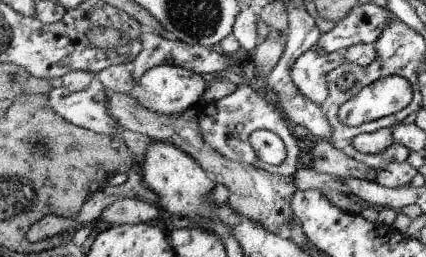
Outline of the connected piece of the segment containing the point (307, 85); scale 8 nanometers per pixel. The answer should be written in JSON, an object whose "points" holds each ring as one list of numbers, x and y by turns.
{"points":[[308,50,302,54,291,69,291,79,300,92,312,102,322,104,329,94,328,76,338,66,347,62,344,52,328,53]]}

